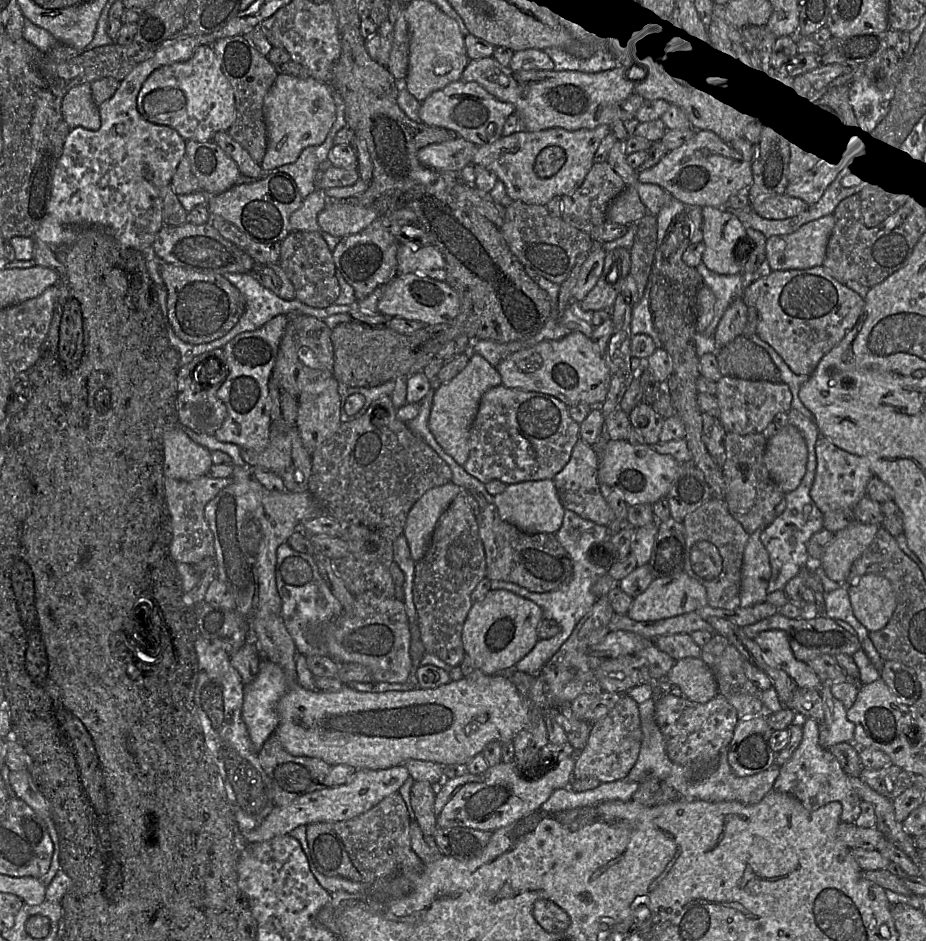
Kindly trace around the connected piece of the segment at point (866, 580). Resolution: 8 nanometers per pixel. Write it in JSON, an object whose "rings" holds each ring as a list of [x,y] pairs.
{"rings":[[[865,574],[848,587],[853,614],[868,630],[882,629],[890,620],[896,596],[888,579],[877,574]]]}

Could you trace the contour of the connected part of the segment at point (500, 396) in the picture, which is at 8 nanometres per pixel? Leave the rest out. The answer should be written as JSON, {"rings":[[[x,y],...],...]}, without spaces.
{"rings":[[[503,384],[484,393],[471,426],[469,457],[463,468],[482,483],[500,480],[510,485],[525,481],[552,479],[569,462],[572,450],[580,439],[580,424],[569,414],[569,407],[559,399],[540,392],[512,389]]]}

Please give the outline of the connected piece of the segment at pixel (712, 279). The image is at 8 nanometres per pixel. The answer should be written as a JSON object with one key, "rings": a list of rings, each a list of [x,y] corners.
{"rings":[[[703,262],[696,267],[696,270],[702,276],[704,284],[716,296],[713,320],[703,333],[706,336],[713,336],[731,302],[738,297],[743,298],[745,290],[743,274],[741,272],[735,275],[720,275],[710,271]]]}

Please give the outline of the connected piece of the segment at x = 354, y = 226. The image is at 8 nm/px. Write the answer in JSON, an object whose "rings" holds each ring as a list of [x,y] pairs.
{"rings":[[[328,201],[318,214],[317,222],[320,231],[343,238],[358,233],[379,217],[379,213],[372,208]]]}

